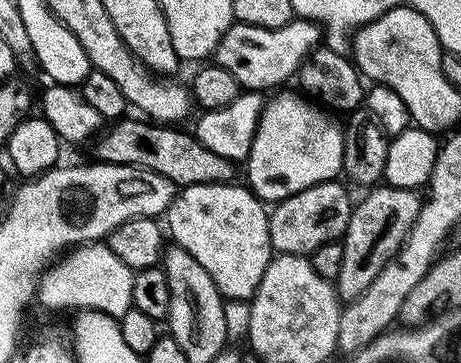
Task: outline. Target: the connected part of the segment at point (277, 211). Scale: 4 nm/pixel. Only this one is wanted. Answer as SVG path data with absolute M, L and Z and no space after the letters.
M332 179L313 184L308 186L308 190L300 190L288 198L277 201L269 209L270 225L268 226L268 234L270 235L270 247L275 253L283 256L309 257L310 253L315 252L320 246L341 241L342 237L346 235L346 227L350 221L352 199L350 200L349 192L351 189L345 183L342 183L343 185L338 183L337 179Z

